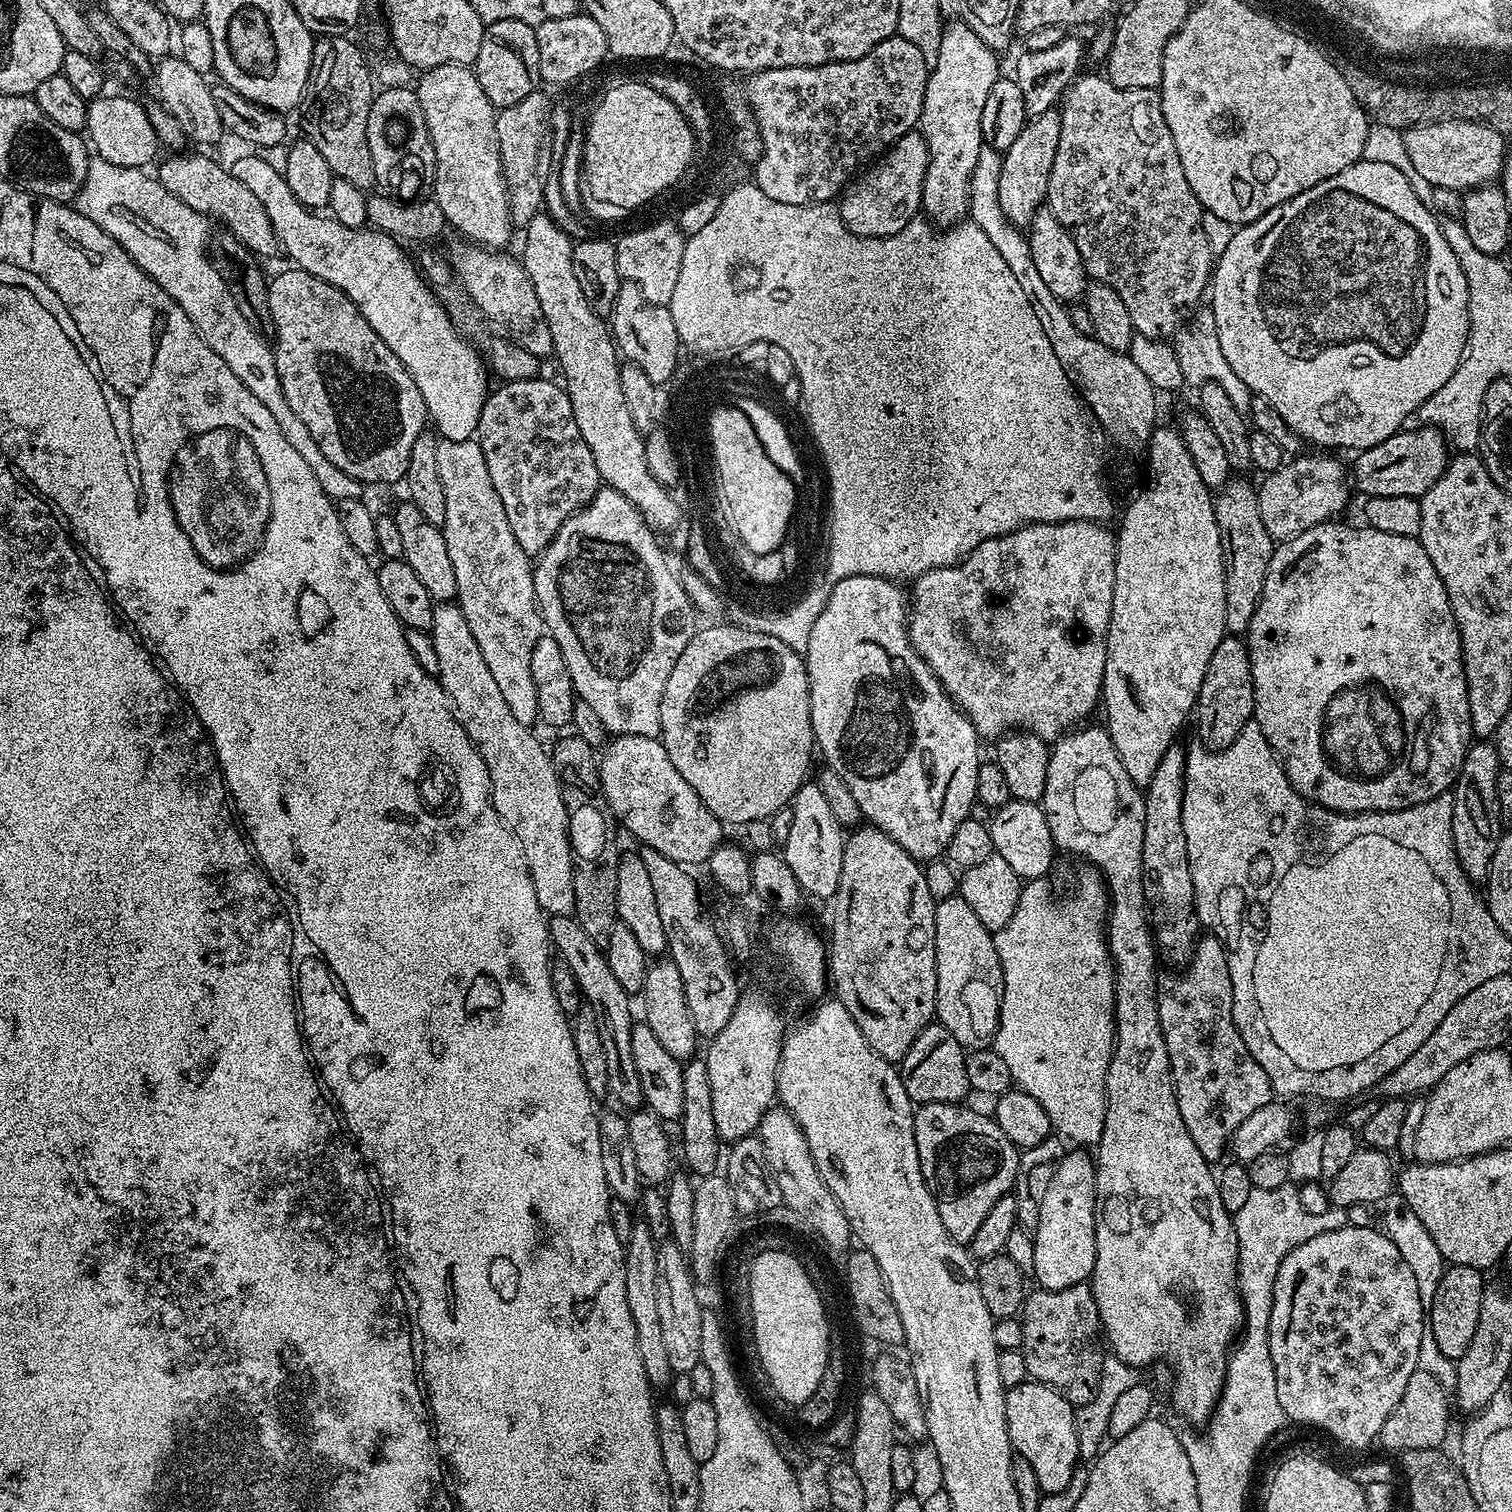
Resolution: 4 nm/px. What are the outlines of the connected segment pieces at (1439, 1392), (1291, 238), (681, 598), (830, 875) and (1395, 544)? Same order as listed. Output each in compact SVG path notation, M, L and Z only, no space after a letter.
M1421 1366L1416 1369L1414 1374L1410 1374L1410 1382L1406 1382L1406 1390L1402 1393L1402 1398L1398 1401L1398 1406L1394 1406L1394 1410L1390 1410L1390 1418L1386 1418L1386 1426L1382 1426L1378 1437L1379 1447L1389 1448L1390 1451L1396 1452L1395 1454L1403 1454L1410 1450L1430 1450L1431 1448L1440 1448L1443 1445L1443 1440L1448 1436L1448 1404L1450 1408L1450 1392L1444 1389L1444 1384L1432 1372L1427 1372L1427 1367Z
M1361 158L1357 164L1352 164L1346 170L1342 170L1322 182L1318 182L1318 186L1314 186L1310 190L1306 190L1278 206L1274 206L1274 210L1262 214L1262 218L1237 227L1234 238L1230 238L1230 246L1226 246L1226 250L1222 250L1215 257L1210 277L1210 300L1211 296L1212 305L1210 305L1210 311L1214 318L1218 343L1222 346L1222 354L1226 358L1228 365L1234 370L1234 374L1238 374L1238 378L1247 386L1249 392L1258 396L1266 396L1268 405L1272 407L1274 412L1282 414L1282 418L1286 422L1286 426L1290 426L1290 430L1297 432L1309 445L1321 444L1324 447L1321 449L1324 450L1332 450L1328 448L1356 448L1355 450L1363 450L1386 442L1386 438L1390 438L1395 432L1401 431L1409 423L1407 420L1411 416L1415 417L1419 413L1420 408L1426 402L1426 398L1430 398L1430 394L1434 394L1434 390L1439 390L1440 387L1446 386L1446 381L1450 378L1450 374L1454 374L1454 370L1458 370L1460 359L1464 356L1465 348L1468 347L1468 283L1466 282L1466 274L1462 274L1462 266L1458 262L1454 250L1450 250L1450 242L1446 242L1446 238L1442 234L1437 213L1427 203L1420 201L1415 194L1414 186L1410 182L1406 182L1405 176L1400 171L1394 170L1394 166L1386 166L1386 162L1370 162Z
M604 486L597 492L591 504L576 512L558 530L558 534L548 543L548 549L540 553L535 561L532 577L534 578L534 590L536 602L540 605L540 614L544 618L544 627L547 635L562 646L562 658L566 658L566 667L570 670L572 684L576 688L577 697L588 703L588 708L609 728L609 733L618 736L654 736L660 735L660 707L662 706L662 694L666 690L666 682L670 678L670 670L682 658L682 650L690 642L690 638L698 631L698 613L693 608L690 598L686 598L686 590L682 590L680 577L668 565L664 552L660 549L657 533L648 527L640 516L640 510L635 504L618 494L618 490Z
M806 782L794 794L791 805L792 821L790 838L782 842L784 861L794 870L800 888L809 897L817 896L824 902L831 901L838 890L838 878L842 878L842 858L844 857L845 829L834 818L826 794L822 794L819 783Z
M1329 522L1329 523L1327 523L1327 524L1319 524L1319 525L1318 525L1318 526L1314 526L1314 527L1313 527L1313 528L1311 528L1311 529L1310 529L1310 530L1306 530L1306 531L1305 531L1305 532L1303 532L1303 533L1302 533L1302 534L1298 534L1298 535L1297 535L1297 536L1295 536L1295 537L1294 537L1294 538L1290 538L1290 539L1289 539L1289 540L1286 540L1286 541L1283 541L1283 542L1280 542L1280 543L1277 543L1277 544L1276 544L1276 545L1275 545L1275 547L1273 547L1273 550L1272 550L1272 557L1271 557L1271 558L1270 558L1270 566L1269 566L1269 567L1268 567L1268 569L1267 569L1267 570L1266 570L1266 582L1265 582L1265 583L1264 583L1264 585L1263 585L1263 586L1262 586L1262 594L1261 594L1261 595L1260 595L1260 601L1259 601L1259 602L1258 602L1258 606L1257 606L1257 607L1256 607L1256 609L1255 609L1255 610L1254 610L1254 618L1250 618L1250 626L1249 626L1249 627L1248 627L1248 630L1247 630L1247 633L1246 633L1246 643L1247 643L1247 645L1248 645L1248 653L1249 653L1249 654L1250 654L1250 670L1251 670L1251 671L1252 671L1252 681L1253 681L1253 682L1254 682L1254 710L1253 710L1253 711L1252 711L1252 714L1253 714L1253 717L1254 717L1254 720L1255 720L1255 723L1257 723L1257 724L1259 724L1259 725L1260 725L1260 729L1261 729L1261 730L1262 730L1262 734L1266 734L1266 742L1267 742L1267 743L1268 743L1268 744L1269 744L1269 746L1270 746L1270 747L1272 747L1272 750L1273 750L1273 752L1275 752L1275 753L1276 753L1276 759L1277 759L1277 760L1279 760L1279 761L1280 761L1280 763L1281 763L1281 764L1283 764L1283 766L1284 766L1284 772L1285 772L1285 774L1286 774L1286 775L1287 775L1287 776L1288 776L1288 780L1289 780L1289 781L1290 781L1290 782L1291 782L1291 783L1292 783L1292 785L1293 785L1293 786L1294 786L1294 790L1298 790L1298 794L1302 794L1302 795L1303 795L1303 796L1305 796L1305 798L1307 798L1307 799L1308 799L1308 800L1309 800L1309 801L1310 801L1310 803L1312 803L1312 804L1321 804L1321 805L1322 805L1322 806L1323 806L1323 808L1327 808L1327 809L1328 809L1328 811L1329 811L1329 812L1347 812L1347 813L1349 813L1349 814L1351 814L1351 813L1353 813L1353 812L1397 812L1397 811L1398 811L1398 810L1402 810L1402 809L1403 809L1403 808L1409 808L1409 807L1410 807L1410 806L1418 806L1418 805L1419 805L1419 804L1421 804L1421 803L1422 803L1422 802L1430 802L1430 801L1431 801L1431 800L1433 800L1433 798L1434 798L1434 797L1435 797L1435 796L1441 796L1441 794L1442 794L1442 793L1443 793L1443 792L1446 792L1446 791L1449 791L1449 789L1451 789L1451 788L1452 788L1452 787L1453 787L1453 785L1455 785L1455 782L1456 782L1456 776L1457 776L1457 774L1458 774L1458 773L1459 773L1459 772L1460 772L1460 767L1461 767L1461 766L1462 766L1462 762L1463 762L1463 761L1464 761L1464 756L1465 756L1465 754L1466 754L1466 753L1467 753L1467 752L1468 752L1468 749L1469 749L1469 747L1470 747L1470 745L1471 745L1471 744L1472 744L1472 743L1473 743L1473 740L1474 740L1474 737L1473 737L1473 734L1472 734L1472 723L1471 723L1471 722L1470 722L1470 702L1469 702L1469 701L1468 701L1468 687L1467 687L1467 686L1466 686L1466 674L1465 674L1465 673L1464 673L1464 651L1463 651L1463 650L1462 650L1462 646L1461 646L1461 645L1460 645L1460 631L1459 631L1459 630L1458 630L1458 626L1457 626L1457 625L1456 625L1456 619L1455 619L1455 618L1454 618L1454 614L1453 614L1453 613L1452 613L1452 611L1451 611L1451 610L1450 610L1450 602L1449 602L1449 601L1448 601L1448 595L1447 595L1447 594L1446 594L1446 586L1442 586L1442 578L1438 578L1438 570L1434 570L1434 562L1430 562L1430 558L1429 558L1429 557L1428 557L1428 555L1427 555L1427 554L1426 554L1426 550L1425 550L1425 549L1424 549L1424 547L1423 547L1423 546L1421 546L1421 545L1420 545L1420 543L1419 543L1419 542L1418 542L1418 540L1417 540L1417 537L1415 537L1415 536L1381 536L1381 535L1379 535L1379 534L1377 534L1377 533L1376 533L1376 531L1375 531L1375 530L1374 530L1374 529L1372 529L1372 528L1369 528L1369 527L1367 527L1367 526L1361 526L1361 528L1351 528L1351 526L1350 526L1350 525L1348 525L1348 524L1336 524L1336 523L1340 523L1340 522Z

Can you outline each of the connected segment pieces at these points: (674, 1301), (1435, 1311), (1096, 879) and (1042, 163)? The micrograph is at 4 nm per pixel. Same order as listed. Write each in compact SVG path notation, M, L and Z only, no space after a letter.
M669 1238L656 1250L658 1258L658 1315L662 1317L662 1335L666 1350L670 1353L673 1373L689 1372L702 1362L702 1314L705 1309L696 1297L697 1281L692 1279L692 1270L686 1259L685 1249Z
M1453 1264L1445 1267L1442 1282L1434 1294L1434 1306L1426 1309L1426 1328L1430 1340L1449 1362L1461 1360L1474 1342L1474 1330L1478 1330L1478 1314L1482 1310L1482 1294L1486 1287L1485 1273L1478 1268Z
M1084 866L1080 877L1076 880L1076 889L1069 896L1062 897L1061 900L1056 900L1048 882L1044 878L1027 881L1021 887L1018 910L1014 910L1014 918L1010 918L1010 922L1006 922L1006 926L994 934L1004 979L1004 993L1000 995L1000 1024L996 1028L994 1047L1000 1057L1006 1061L1006 1067L1010 1069L1012 1075L1013 1085L1019 1091L1030 1094L1030 1098L1034 1098L1034 1102L1038 1102L1038 1106L1042 1106L1042 1110L1046 1110L1046 1118L1050 1118L1053 1129L1065 1141L1073 1140L1076 1143L1073 1145L1076 1146L1088 1146L1084 1144L1096 1146L1099 1145L1102 1130L1106 1126L1106 1110L1108 1109L1106 1078L1116 1046L1116 970L1112 963L1112 956L1108 952L1106 935L1106 913L1110 907L1110 897L1103 876L1091 866Z
M1053 106L1050 110L1029 118L1022 126L1022 134L1018 134L1018 138L1014 138L1013 144L1002 153L1000 173L998 174L998 206L1002 206L1002 214L1006 214L1008 221L1021 230L1029 227L1035 218L1037 209L1045 203L1050 182L1050 170L1054 170L1054 154L1058 154L1058 138L1062 138L1060 108Z

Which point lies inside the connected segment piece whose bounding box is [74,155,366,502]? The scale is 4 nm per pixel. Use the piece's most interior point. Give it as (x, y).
(169, 242)

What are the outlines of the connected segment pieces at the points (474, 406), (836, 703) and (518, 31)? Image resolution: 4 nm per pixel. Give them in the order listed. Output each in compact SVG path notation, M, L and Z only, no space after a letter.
M265 174L266 176L243 177L244 184L249 190L254 190L258 202L266 210L270 218L270 226L274 226L276 243L289 256L291 263L297 268L306 270L334 286L338 290L345 292L358 306L362 318L374 326L374 334L398 354L402 366L414 378L414 386L422 394L426 402L428 420L434 425L435 431L446 440L471 440L476 435L478 418L482 414L484 399L488 397L490 385L489 369L482 359L481 353L475 352L468 344L459 344L452 337L454 325L449 316L448 309L441 303L441 299L433 291L432 285L422 275L415 259L411 260L403 252L396 237L387 236L384 232L369 230L367 227L347 228L342 222L333 219L328 214L317 214L301 205L294 194L290 192L290 187L284 181L283 175Z
M851 576L842 578L830 590L826 606L822 614L814 622L810 630L808 651L804 656L804 664L808 667L808 689L810 690L810 718L812 719L812 734L815 747L825 756L827 767L832 768L850 786L850 794L854 794L854 802L858 802L860 815L871 827L880 828L906 854L916 860L927 862L945 855L950 838L954 838L954 830L962 826L962 822L969 819L973 804L977 803L976 787L978 786L978 770L982 763L980 757L981 741L976 735L976 727L968 720L968 715L961 712L960 707L944 693L940 679L926 666L923 658L912 648L908 637L907 618L910 611L910 600L900 589L901 585L894 580L887 580L884 576Z
M493 20L482 34L482 46L474 65L478 86L482 86L492 107L499 110L522 102L541 83L538 66L538 38L533 25L517 20Z

